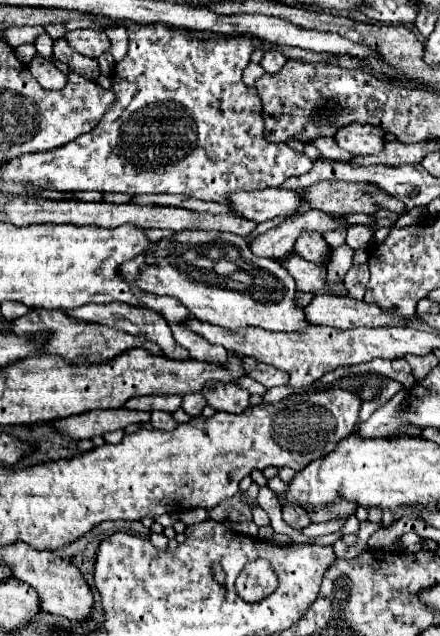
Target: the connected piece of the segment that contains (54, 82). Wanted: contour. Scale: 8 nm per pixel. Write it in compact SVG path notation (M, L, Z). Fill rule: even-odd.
M35 55L33 61L29 63L29 71L33 73L33 77L41 83L43 89L63 89L67 77L45 57Z

